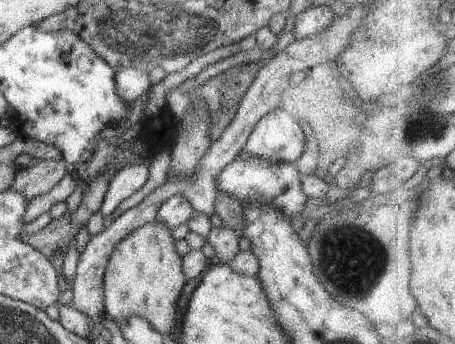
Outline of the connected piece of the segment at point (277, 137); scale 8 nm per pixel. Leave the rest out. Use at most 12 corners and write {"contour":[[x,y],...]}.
{"contour":[[290,112],[257,122],[242,150],[293,163],[306,151]]}

